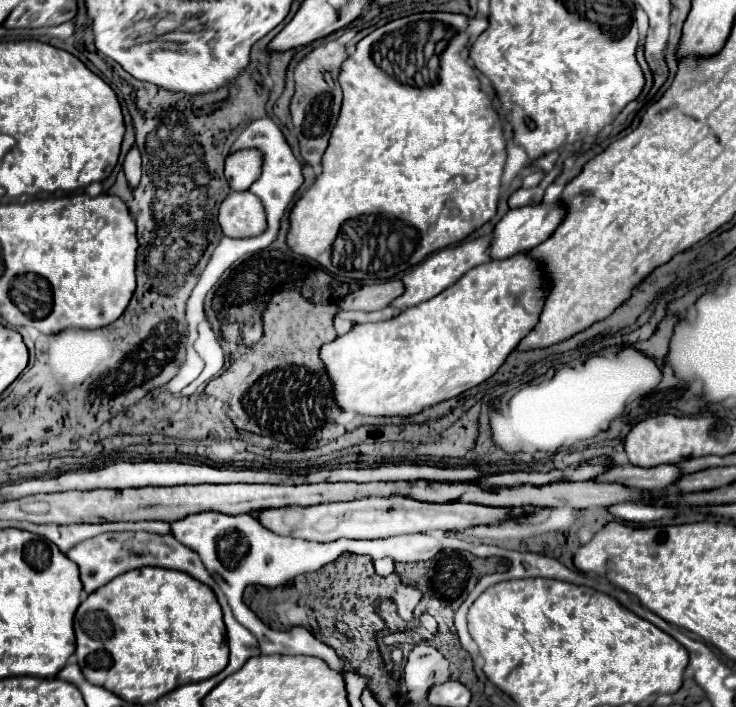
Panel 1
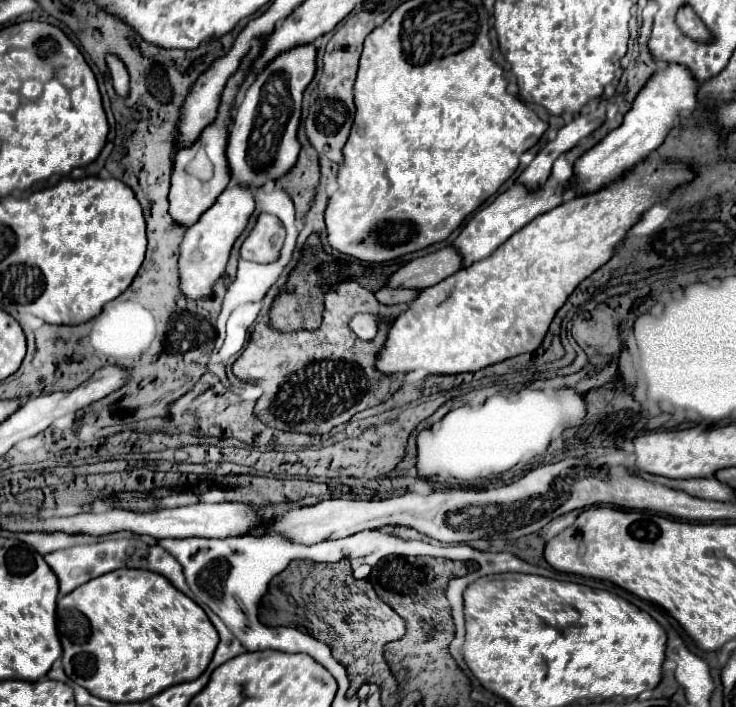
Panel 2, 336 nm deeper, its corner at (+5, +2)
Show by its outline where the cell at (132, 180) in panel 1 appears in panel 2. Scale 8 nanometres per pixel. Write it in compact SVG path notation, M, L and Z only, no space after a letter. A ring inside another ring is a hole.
M107 54L105 60L107 60L109 72L111 72L111 76L113 76L115 92L121 94L121 96L129 94L129 74L127 74L127 68L125 68L125 64L121 62L121 58L119 58L117 54Z

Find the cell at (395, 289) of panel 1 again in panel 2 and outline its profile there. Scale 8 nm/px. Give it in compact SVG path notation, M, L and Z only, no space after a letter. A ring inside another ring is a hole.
M447 246L447 248L441 248L433 254L415 258L415 260L407 262L405 266L401 266L389 278L389 286L423 290L423 288L435 286L437 282L455 274L457 270L461 270L461 266L463 266L461 254L457 250L453 250L453 246ZM417 260L421 260L421 262L417 262Z

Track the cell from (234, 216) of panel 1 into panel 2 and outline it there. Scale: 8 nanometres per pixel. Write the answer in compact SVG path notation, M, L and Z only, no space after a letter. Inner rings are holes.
M261 214L257 218L255 228L247 236L241 248L243 260L259 262L259 264L269 264L275 262L281 256L285 240L285 226L271 214Z

